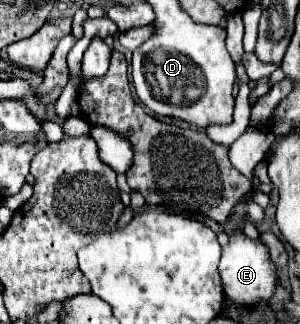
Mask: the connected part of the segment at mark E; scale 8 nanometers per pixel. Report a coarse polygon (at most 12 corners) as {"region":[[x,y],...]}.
{"region":[[261,241],[223,249],[223,291],[241,307],[269,301],[277,275]]}

